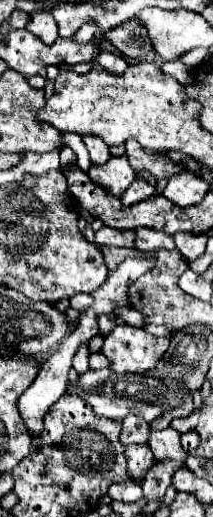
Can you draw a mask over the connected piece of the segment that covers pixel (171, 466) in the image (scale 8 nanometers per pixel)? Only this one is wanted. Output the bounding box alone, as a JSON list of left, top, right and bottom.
[141,459,183,501]

